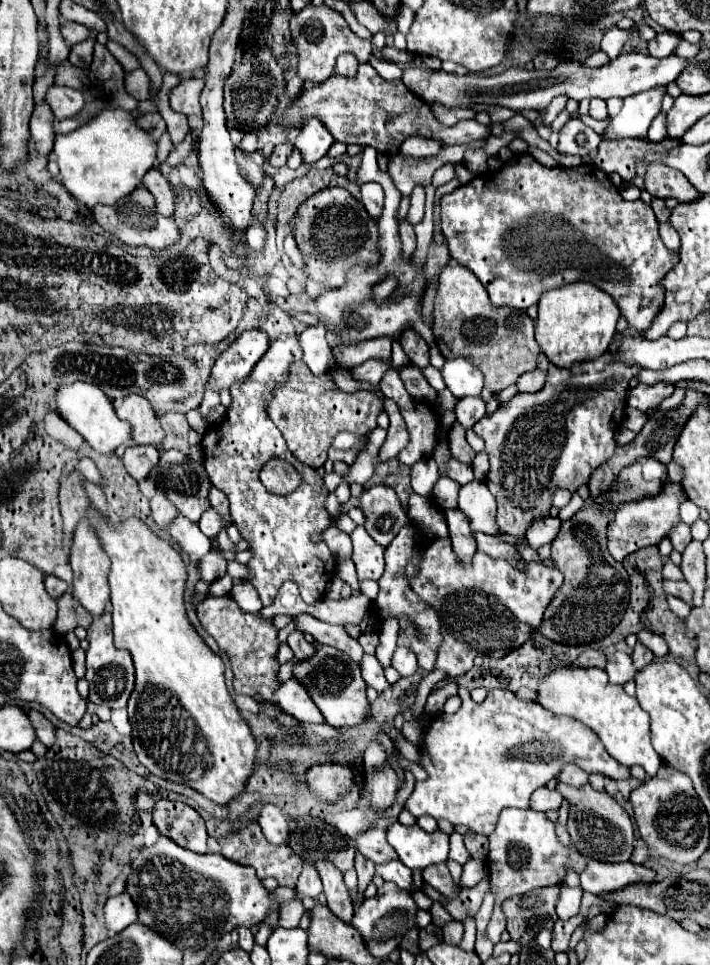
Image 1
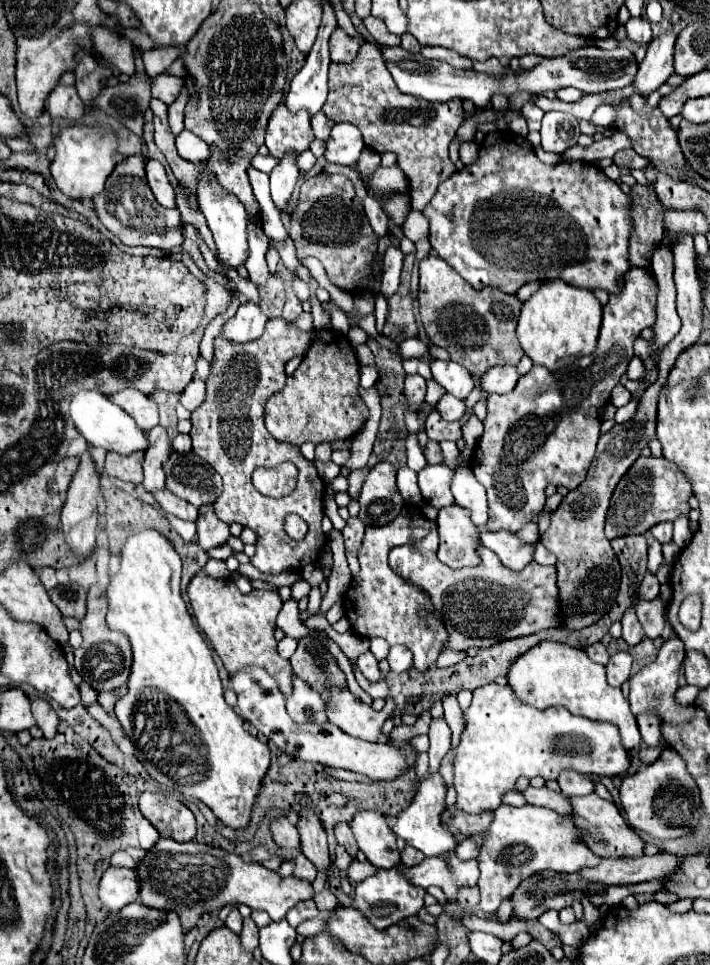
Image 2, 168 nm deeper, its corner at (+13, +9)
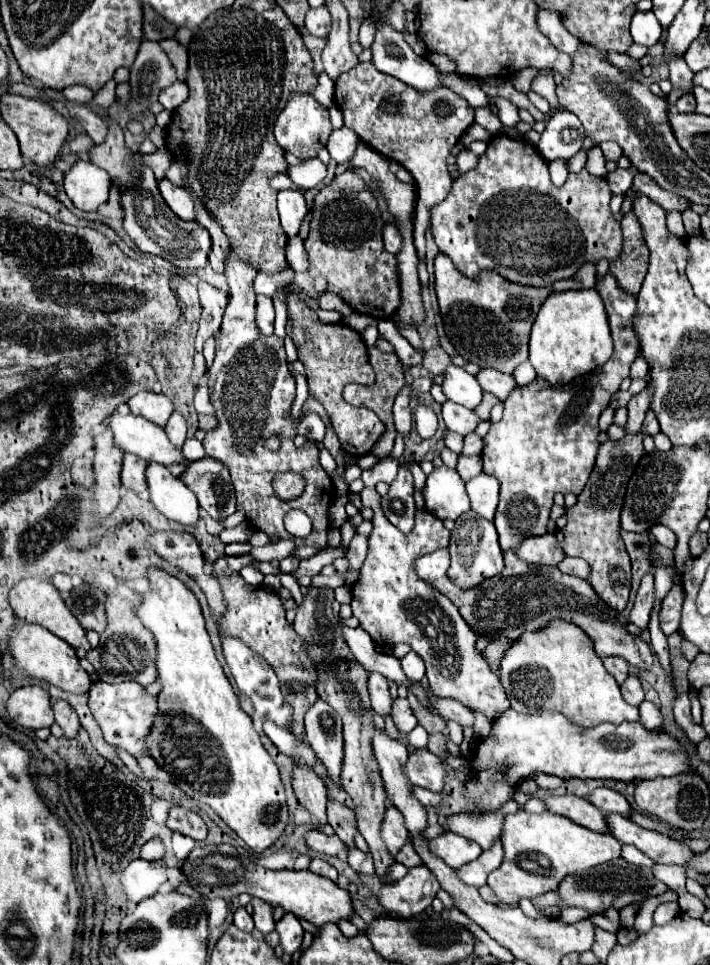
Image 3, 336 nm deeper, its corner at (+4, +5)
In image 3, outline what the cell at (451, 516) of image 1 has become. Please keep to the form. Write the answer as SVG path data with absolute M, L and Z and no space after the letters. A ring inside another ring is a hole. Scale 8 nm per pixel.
M473 510L465 512L455 522L455 528L451 532L449 552L451 552L451 566L447 570L447 576L459 588L475 588L483 580L497 576L503 568L503 552L501 552L499 542L497 542L495 526L489 520L477 516L477 512L473 512Z

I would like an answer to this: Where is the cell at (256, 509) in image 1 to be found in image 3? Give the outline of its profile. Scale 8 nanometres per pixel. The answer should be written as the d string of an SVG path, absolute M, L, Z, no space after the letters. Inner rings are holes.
M233 252L227 258L227 266L225 266L225 276L229 282L229 304L223 316L223 324L221 324L221 332L217 336L217 352L215 352L215 360L211 364L211 368L207 370L209 376L209 392L211 392L211 404L217 410L217 420L219 426L211 432L207 432L203 446L207 450L207 454L219 462L223 462L229 472L231 472L231 480L235 486L235 494L237 494L237 508L245 510L249 522L261 530L261 532L275 532L279 538L293 538L285 526L283 526L283 516L293 510L293 508L301 508L313 522L313 536L307 536L307 546L325 546L327 544L327 530L329 530L329 504L335 496L335 488L333 488L333 480L325 474L325 470L319 466L319 450L313 442L309 442L305 448L295 448L293 438L297 436L295 430L295 422L291 416L291 406L295 400L295 378L291 376L289 368L287 368L287 356L285 356L285 348L283 348L283 340L277 336L261 336L261 332L257 332L257 322L255 322L255 292L253 292L253 278L257 276L257 270L251 264L241 262ZM279 434L281 436L281 448L279 452L271 452L263 448L263 440ZM279 472L297 472L303 476L305 480L305 490L301 496L293 498L293 500L281 500L275 490L273 490L273 476Z

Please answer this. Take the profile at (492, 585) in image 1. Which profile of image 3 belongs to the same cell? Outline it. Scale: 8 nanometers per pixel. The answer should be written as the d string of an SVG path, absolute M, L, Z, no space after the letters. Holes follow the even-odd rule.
M435 550L415 560L417 574L429 582L433 588L443 592L461 612L465 622L479 634L479 636L505 636L509 640L517 640L523 632L535 632L549 620L565 620L577 624L583 632L593 638L595 652L605 656L621 656L631 666L649 670L653 664L653 654L649 644L635 634L629 634L625 628L625 618L621 612L613 612L607 604L593 592L593 586L587 580L577 576L563 574L559 568L535 566L525 564L521 558L515 556L513 550L505 552L505 570L499 576L493 576L471 590L461 590L447 578L449 568L449 550Z

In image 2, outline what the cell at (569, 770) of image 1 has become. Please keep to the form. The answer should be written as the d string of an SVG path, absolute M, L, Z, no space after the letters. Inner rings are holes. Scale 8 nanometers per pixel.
M564 770L558 776L558 784L564 796L584 796L594 792L594 784L586 780L586 776L582 776L580 772L572 772L572 770Z

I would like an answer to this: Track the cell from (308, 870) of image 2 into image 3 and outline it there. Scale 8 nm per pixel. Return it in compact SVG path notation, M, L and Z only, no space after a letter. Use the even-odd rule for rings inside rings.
M313 858L311 860L311 864L317 864L319 866L319 876L325 876L325 878L329 878L329 880L333 880L333 882L337 882L337 870L331 866L331 864L327 864L325 860L321 860L321 858Z

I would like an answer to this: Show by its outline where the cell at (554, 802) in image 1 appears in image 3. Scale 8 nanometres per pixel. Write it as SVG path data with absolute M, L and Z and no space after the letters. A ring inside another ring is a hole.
M547 796L543 798L549 812L555 812L555 814L561 814L569 820L573 820L575 824L579 826L585 826L593 832L609 832L609 828L605 828L605 816L603 812L593 806L591 802L587 802L585 798L579 798L579 796Z

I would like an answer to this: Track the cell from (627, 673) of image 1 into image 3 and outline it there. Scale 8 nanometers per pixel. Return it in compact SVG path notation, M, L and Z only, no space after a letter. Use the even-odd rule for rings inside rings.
M629 676L625 680L625 684L621 686L621 694L623 694L625 702L631 706L639 706L645 700L645 692L641 688L641 682L635 676Z

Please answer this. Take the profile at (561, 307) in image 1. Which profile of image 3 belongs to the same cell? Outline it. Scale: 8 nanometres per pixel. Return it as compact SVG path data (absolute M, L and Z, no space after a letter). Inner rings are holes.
M595 288L553 292L541 306L529 340L529 362L537 376L553 386L565 386L575 376L587 374L605 364L613 354L613 338L605 306Z

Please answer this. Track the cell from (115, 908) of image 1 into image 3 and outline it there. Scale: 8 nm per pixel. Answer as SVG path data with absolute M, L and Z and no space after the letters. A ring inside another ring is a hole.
M133 860L121 874L125 894L131 902L141 902L153 896L167 882L167 866L163 860Z

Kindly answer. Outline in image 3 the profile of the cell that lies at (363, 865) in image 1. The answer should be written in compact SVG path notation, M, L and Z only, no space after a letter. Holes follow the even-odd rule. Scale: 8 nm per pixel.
M327 800L327 822L331 824L331 828L335 830L335 834L349 846L353 848L353 834L357 830L357 822L353 816L353 810L347 808L345 804L337 802L337 800Z

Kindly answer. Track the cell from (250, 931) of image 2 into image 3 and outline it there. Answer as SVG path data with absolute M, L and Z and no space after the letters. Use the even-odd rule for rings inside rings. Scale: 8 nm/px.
M251 898L251 904L253 904L255 928L261 930L263 934L269 934L271 930L275 930L273 906L271 906L271 904L265 904L265 900L257 900L257 898Z

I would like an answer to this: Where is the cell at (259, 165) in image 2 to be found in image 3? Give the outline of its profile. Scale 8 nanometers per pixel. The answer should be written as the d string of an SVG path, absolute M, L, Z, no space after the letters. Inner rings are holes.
M311 158L311 160L305 160L303 164L299 166L289 166L289 178L299 186L299 188L305 188L305 190L311 190L315 186L319 186L327 174L327 166L323 164L317 164L319 160L317 158Z

